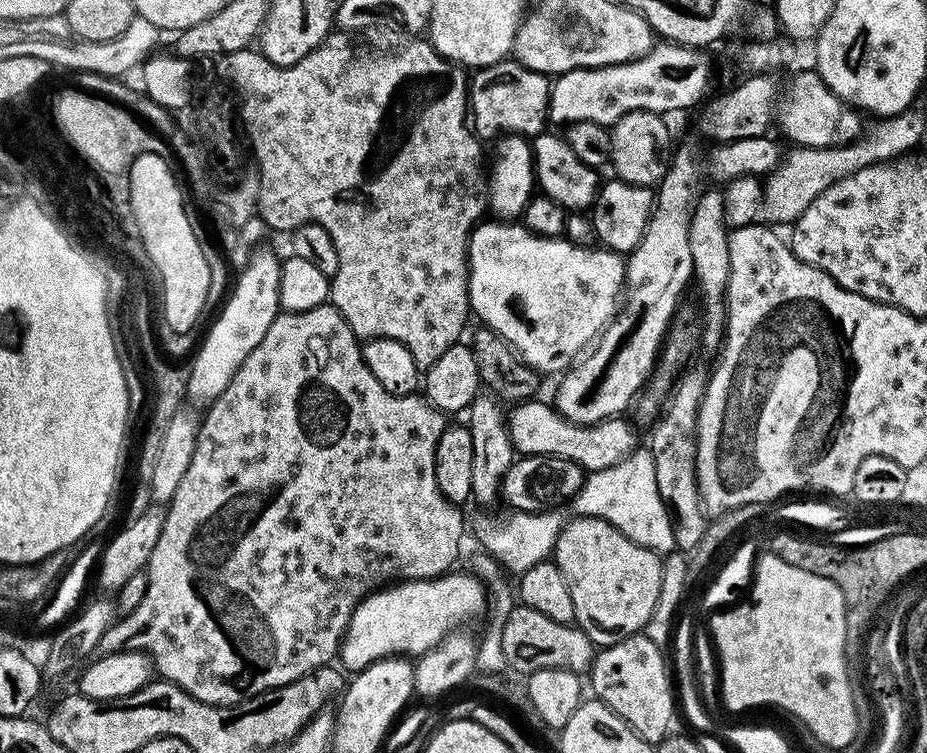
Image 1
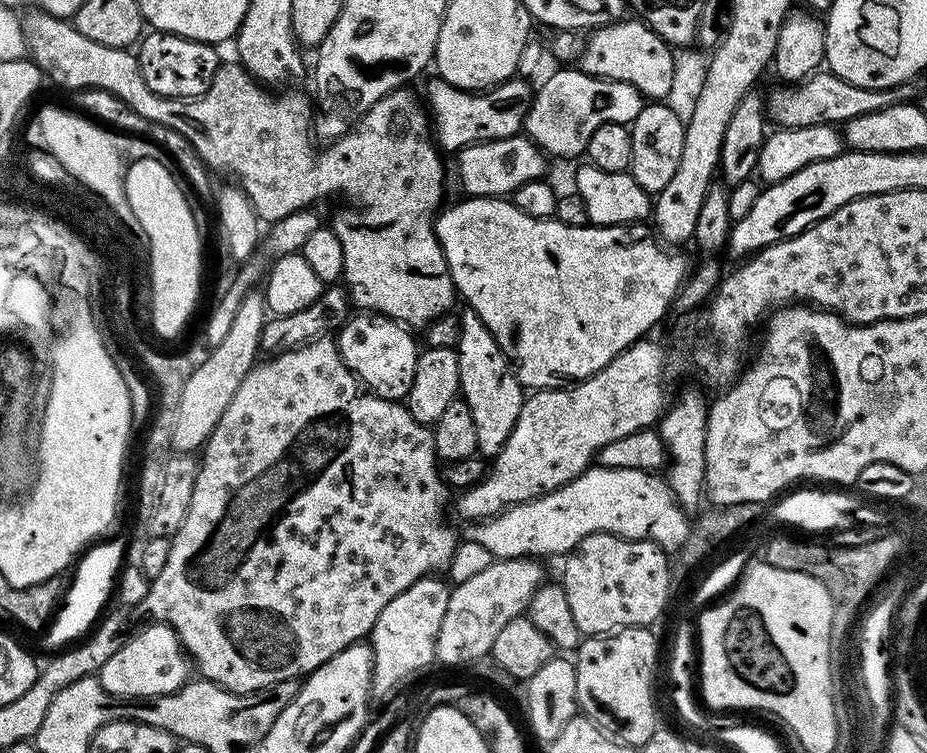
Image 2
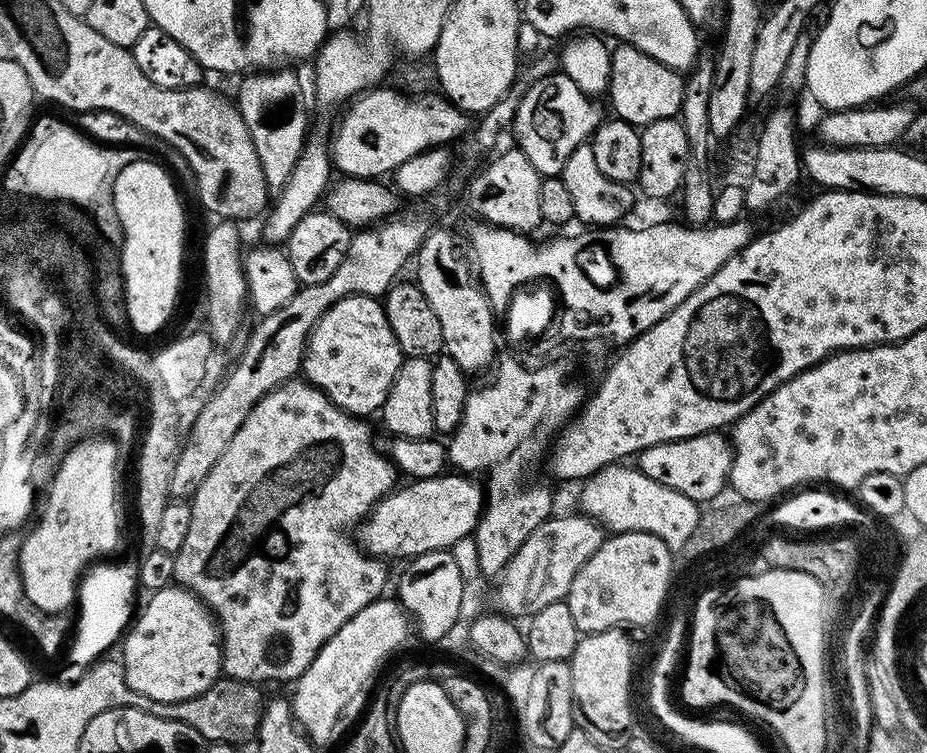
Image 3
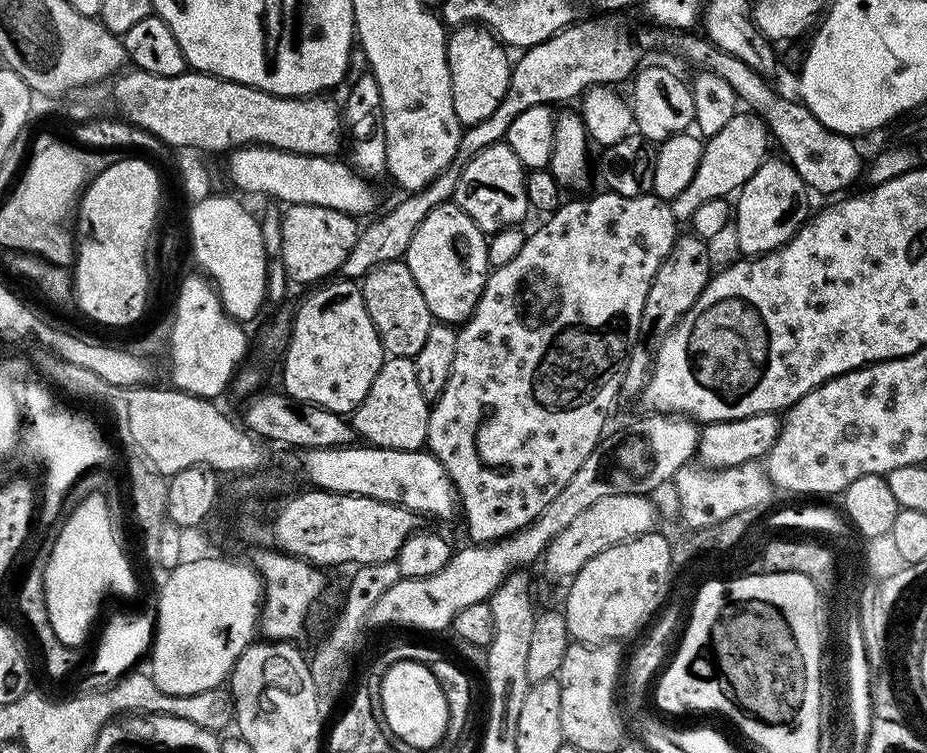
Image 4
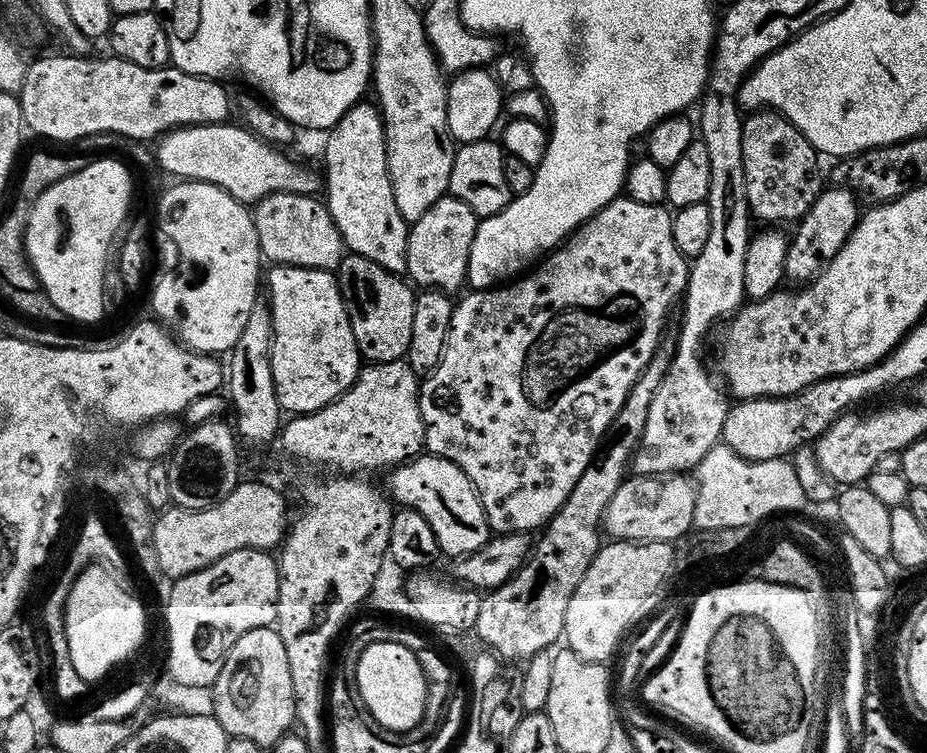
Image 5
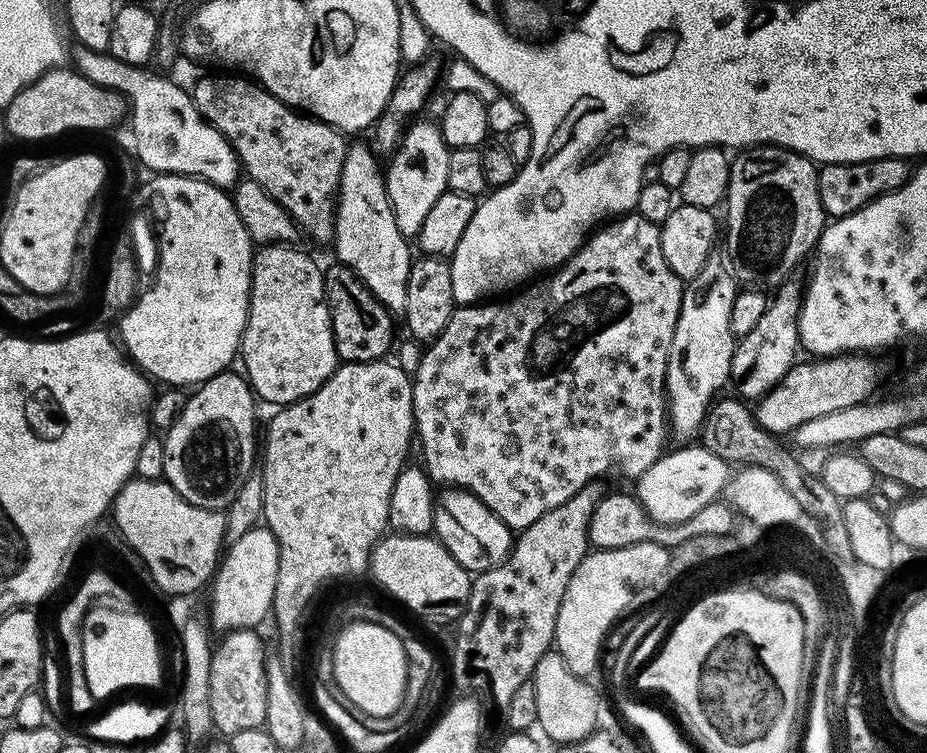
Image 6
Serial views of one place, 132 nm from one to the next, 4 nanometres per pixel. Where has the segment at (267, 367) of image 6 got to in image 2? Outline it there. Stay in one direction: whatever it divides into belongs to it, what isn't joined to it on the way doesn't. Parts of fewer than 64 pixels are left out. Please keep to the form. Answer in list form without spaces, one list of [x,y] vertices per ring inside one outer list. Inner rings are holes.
[[[360,310],[357,313],[357,316],[350,317],[341,326],[338,335],[338,347],[344,365],[356,375],[365,389],[384,400],[403,401],[412,388],[416,373],[418,347],[415,338],[401,321],[390,316],[381,316],[371,310]]]

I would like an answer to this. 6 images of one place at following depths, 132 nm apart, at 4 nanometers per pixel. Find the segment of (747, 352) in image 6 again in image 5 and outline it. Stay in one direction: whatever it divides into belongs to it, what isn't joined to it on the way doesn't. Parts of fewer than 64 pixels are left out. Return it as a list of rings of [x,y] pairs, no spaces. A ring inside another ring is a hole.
[[[830,186],[821,191],[810,210],[797,223],[797,230],[792,234],[787,248],[784,275],[789,281],[811,282],[816,279],[817,274],[845,244],[846,238],[860,219],[862,214],[858,206],[858,198],[848,188]]]

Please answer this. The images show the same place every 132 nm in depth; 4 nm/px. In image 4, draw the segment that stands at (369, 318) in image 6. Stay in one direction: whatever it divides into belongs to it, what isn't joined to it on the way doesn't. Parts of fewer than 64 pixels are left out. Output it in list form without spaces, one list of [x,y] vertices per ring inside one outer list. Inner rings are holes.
[[[403,259],[375,264],[359,285],[362,302],[366,302],[366,314],[370,314],[370,322],[374,322],[374,330],[378,330],[378,338],[389,357],[408,350],[404,348],[415,350],[425,344],[434,321],[430,306],[426,306],[426,298],[422,298],[422,290],[418,290],[418,282],[414,282],[414,274],[410,274]]]

